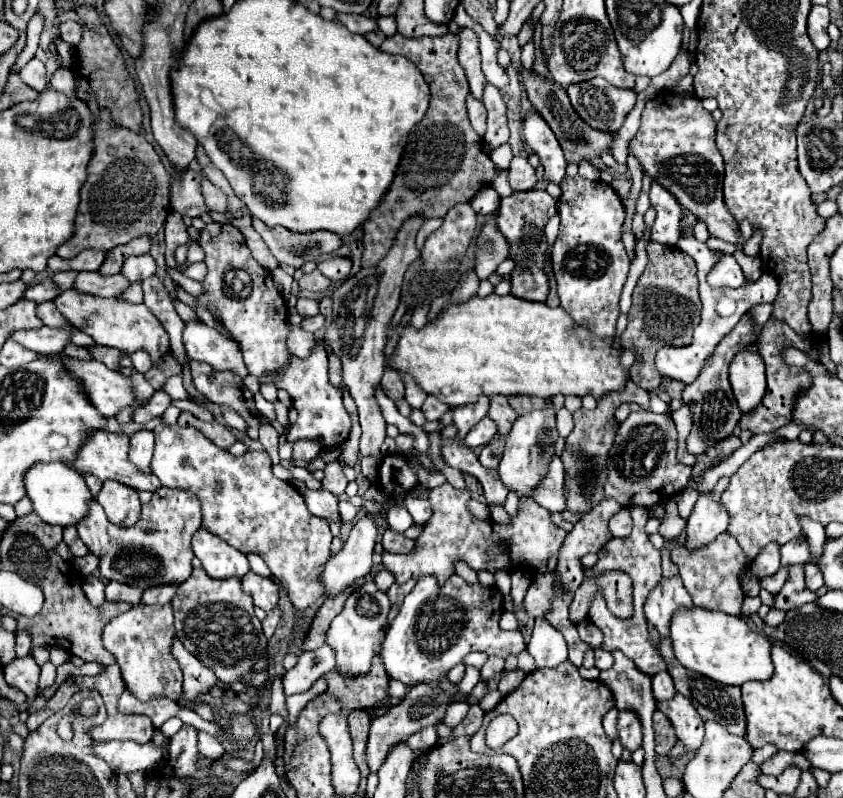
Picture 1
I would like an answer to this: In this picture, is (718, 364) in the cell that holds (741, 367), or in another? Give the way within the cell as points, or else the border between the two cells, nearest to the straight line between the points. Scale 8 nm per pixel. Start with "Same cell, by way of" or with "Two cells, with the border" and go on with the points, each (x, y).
Two cells, with the border (743, 413), (738, 406), (738, 401), (735, 399), (734, 391), (730, 384), (729, 367), (734, 356), (740, 350), (751, 346)

